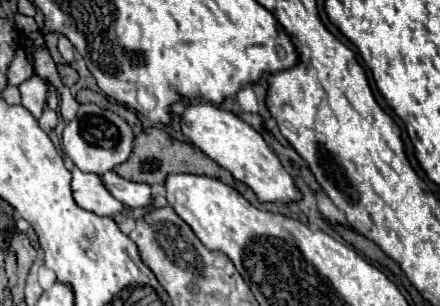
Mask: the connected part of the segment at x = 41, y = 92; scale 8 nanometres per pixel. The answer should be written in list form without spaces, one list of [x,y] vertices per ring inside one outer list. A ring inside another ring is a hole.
[[[36,73],[24,81],[20,85],[20,93],[22,93],[22,105],[36,117],[40,119],[42,109],[46,105],[46,93],[48,93],[48,85],[42,77],[38,77]]]

